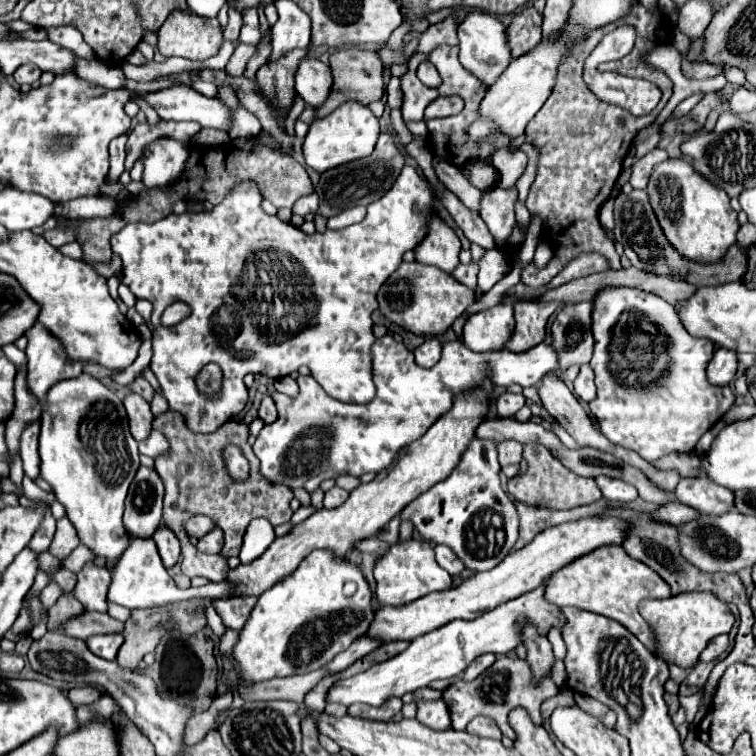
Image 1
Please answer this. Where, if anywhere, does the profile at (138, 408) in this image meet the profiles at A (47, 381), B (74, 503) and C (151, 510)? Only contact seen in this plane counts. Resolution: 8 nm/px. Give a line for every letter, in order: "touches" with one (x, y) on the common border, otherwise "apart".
A: apart
B: touches (128, 422)
C: apart

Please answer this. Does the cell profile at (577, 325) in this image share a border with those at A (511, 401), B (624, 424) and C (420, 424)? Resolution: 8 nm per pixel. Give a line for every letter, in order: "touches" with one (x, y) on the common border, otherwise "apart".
A: apart
B: touches (592, 335)
C: touches (558, 354)

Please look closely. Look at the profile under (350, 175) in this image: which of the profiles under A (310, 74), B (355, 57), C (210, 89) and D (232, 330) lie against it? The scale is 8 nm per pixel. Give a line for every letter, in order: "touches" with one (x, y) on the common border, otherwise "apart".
A: apart
B: apart
C: apart
D: touches (390, 188)

